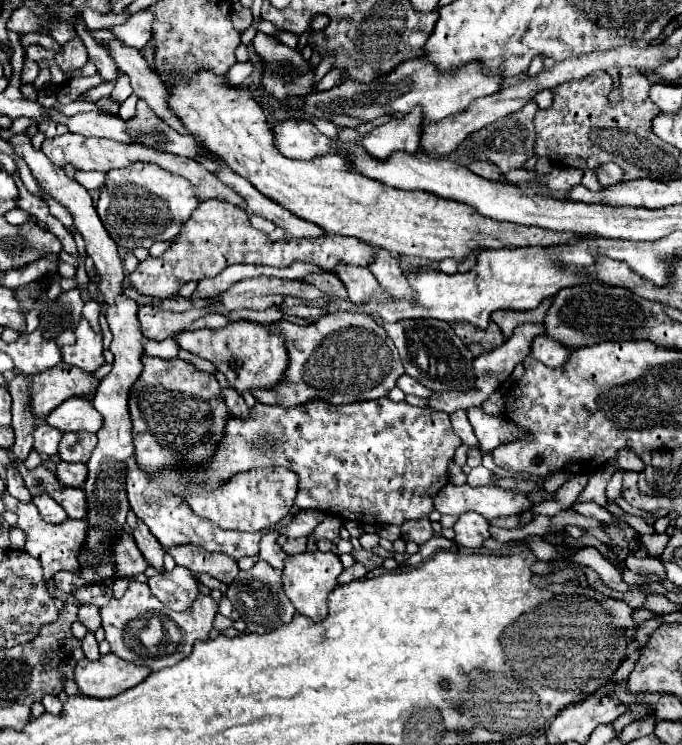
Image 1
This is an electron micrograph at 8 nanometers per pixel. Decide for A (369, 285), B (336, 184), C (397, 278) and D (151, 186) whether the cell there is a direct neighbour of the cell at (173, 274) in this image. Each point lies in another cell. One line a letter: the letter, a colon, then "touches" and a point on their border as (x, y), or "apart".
A: touches (349, 264)
B: touches (347, 236)
C: touches (373, 257)
D: touches (184, 222)

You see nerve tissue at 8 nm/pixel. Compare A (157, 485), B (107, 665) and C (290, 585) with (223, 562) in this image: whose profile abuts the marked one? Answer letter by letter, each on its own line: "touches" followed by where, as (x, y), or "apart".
A: touches (204, 549)
B: apart
C: apart

